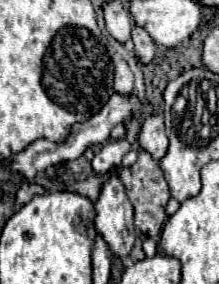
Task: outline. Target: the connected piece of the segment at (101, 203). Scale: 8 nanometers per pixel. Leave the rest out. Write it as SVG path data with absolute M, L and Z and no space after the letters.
M109 175L95 203L97 231L117 257L127 257L135 243L133 207L117 175Z

